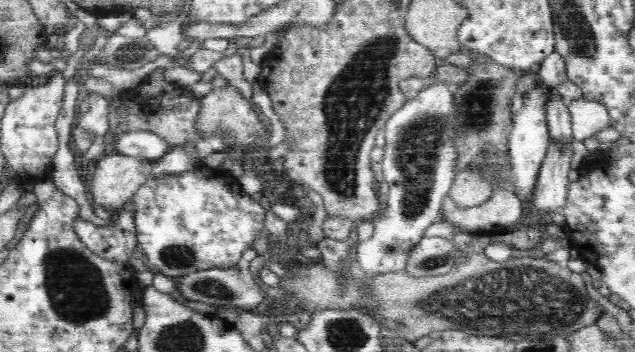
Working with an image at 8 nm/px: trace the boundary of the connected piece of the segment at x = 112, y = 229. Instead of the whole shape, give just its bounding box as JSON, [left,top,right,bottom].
[73,209,138,263]

